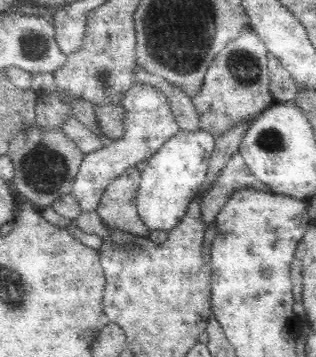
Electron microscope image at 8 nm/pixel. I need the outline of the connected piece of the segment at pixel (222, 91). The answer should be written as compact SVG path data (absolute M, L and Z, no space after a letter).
M250 27L216 55L206 70L199 92L192 98L202 130L210 132L215 138L220 137L236 123L252 121L274 105L269 88L268 53L267 46Z

